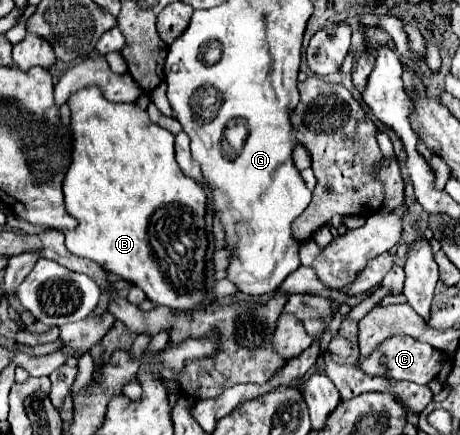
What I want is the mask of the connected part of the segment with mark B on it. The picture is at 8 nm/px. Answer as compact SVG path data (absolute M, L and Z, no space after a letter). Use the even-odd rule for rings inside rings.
M81 88L79 92L71 94L67 100L67 106L71 110L71 136L73 136L73 154L71 154L71 164L69 170L65 174L63 180L63 196L65 196L65 208L67 212L79 220L79 226L75 230L61 230L65 234L65 246L69 248L71 254L81 256L81 258L91 258L93 262L97 262L99 266L103 266L105 270L119 274L121 278L133 282L135 286L139 286L145 296L153 302L153 304L163 304L167 308L173 310L187 310L197 306L203 298L203 258L205 258L205 250L207 250L207 236L205 236L205 202L207 196L203 192L203 188L187 178L177 162L175 162L175 152L173 152L173 134L167 132L165 128L153 124L147 116L145 110L137 108L135 104L111 104L109 100L103 100L103 94L99 92L99 88Z

